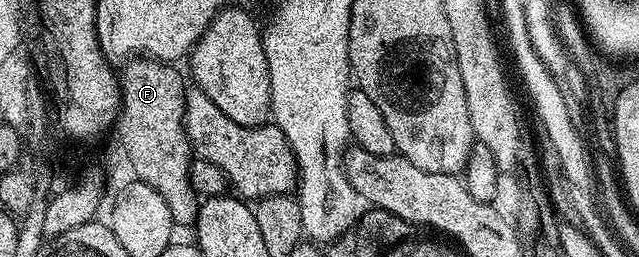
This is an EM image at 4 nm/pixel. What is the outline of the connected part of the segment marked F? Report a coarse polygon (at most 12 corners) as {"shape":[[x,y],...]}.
{"shape":[[174,64],[118,74],[117,141],[176,226],[201,198]]}

